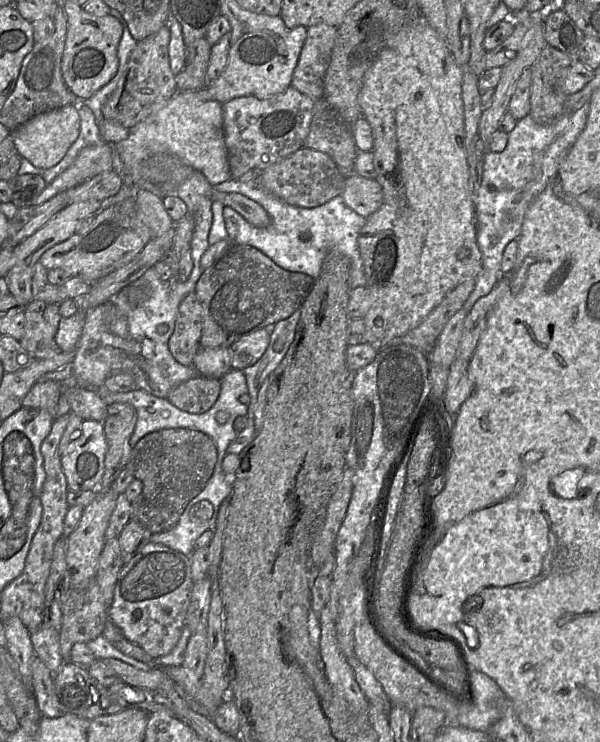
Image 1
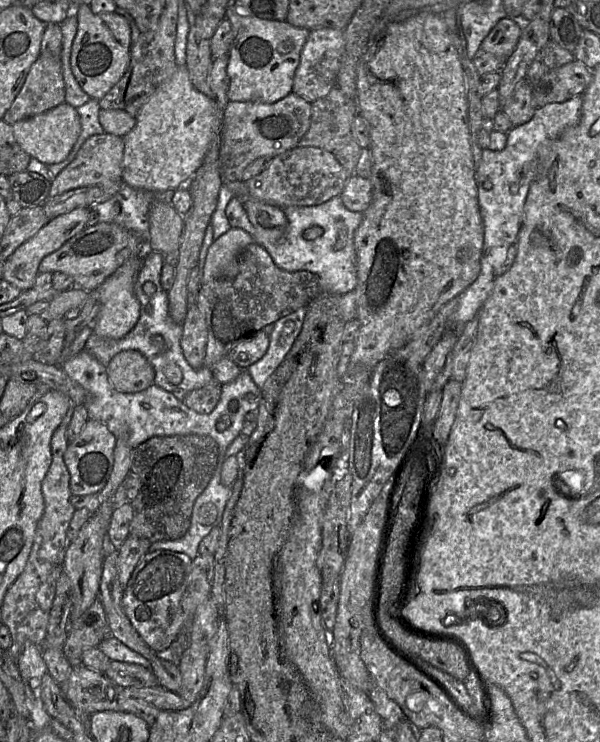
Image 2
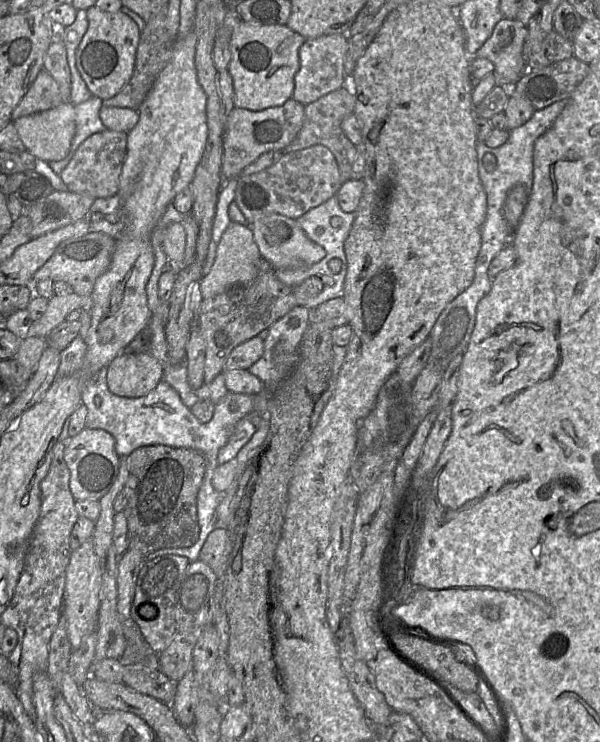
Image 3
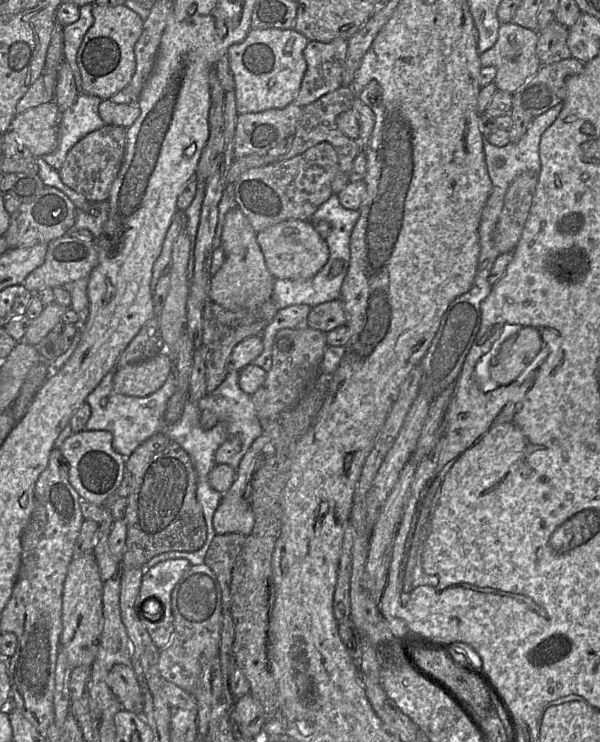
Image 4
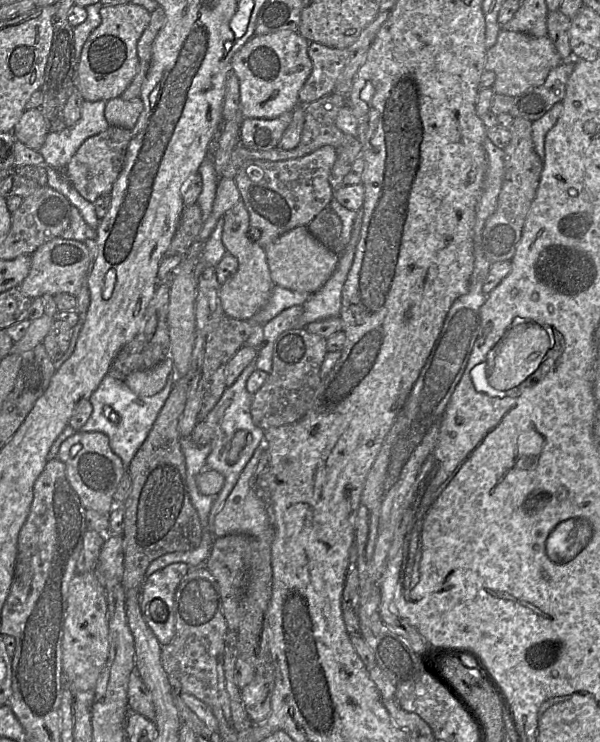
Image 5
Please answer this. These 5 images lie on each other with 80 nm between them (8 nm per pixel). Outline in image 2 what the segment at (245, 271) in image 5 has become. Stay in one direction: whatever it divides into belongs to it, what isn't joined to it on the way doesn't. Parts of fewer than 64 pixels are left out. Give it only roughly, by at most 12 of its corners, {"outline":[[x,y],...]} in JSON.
{"outline":[[230,228],[208,249],[201,285],[239,272],[239,257],[254,242]]}

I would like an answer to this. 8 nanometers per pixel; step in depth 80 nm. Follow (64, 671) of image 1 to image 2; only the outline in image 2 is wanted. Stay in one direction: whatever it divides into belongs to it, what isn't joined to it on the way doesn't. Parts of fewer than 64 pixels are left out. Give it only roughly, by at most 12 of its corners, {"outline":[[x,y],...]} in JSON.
{"outline":[[83,665],[61,685],[64,698],[89,716],[128,712],[153,725],[161,711]]}

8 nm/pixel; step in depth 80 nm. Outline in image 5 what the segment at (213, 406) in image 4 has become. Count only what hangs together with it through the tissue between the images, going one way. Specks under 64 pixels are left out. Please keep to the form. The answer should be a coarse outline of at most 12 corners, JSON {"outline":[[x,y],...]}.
{"outline":[[252,361],[205,419],[214,431],[206,468],[224,486],[213,502],[212,533],[264,430],[246,388]]}

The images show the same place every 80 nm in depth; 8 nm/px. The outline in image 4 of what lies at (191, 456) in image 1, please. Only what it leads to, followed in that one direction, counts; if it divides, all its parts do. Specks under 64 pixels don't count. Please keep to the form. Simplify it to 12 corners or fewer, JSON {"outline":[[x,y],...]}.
{"outline":[[164,433],[125,459],[121,571],[196,551],[206,525],[189,454]]}

